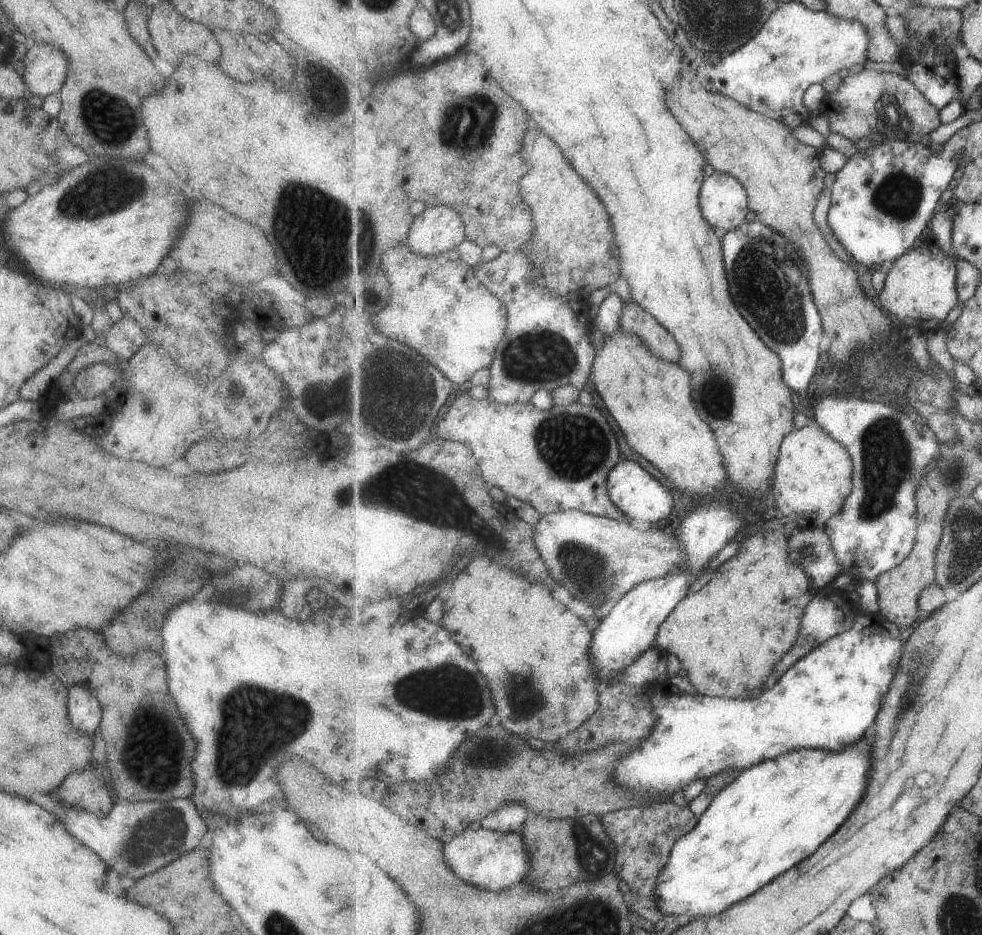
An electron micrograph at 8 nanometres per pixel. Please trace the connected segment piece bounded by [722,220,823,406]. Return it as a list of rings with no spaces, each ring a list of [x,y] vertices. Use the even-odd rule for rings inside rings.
[[[759,220],[743,223],[722,234],[722,245],[731,292],[735,294],[735,302],[739,302],[739,310],[743,310],[751,326],[759,330],[763,342],[782,358],[783,378],[787,384],[805,400],[805,406],[811,406],[807,388],[817,372],[823,324],[813,302],[809,268],[804,258],[794,242]]]

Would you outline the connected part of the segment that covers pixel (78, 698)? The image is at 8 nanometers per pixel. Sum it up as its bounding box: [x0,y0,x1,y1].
[66,684,99,735]

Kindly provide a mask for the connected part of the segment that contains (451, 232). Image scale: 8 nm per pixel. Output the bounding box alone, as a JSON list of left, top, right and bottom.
[407,206,466,256]

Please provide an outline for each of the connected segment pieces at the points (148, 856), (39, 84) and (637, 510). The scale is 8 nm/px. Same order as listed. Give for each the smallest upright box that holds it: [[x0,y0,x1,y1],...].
[[56,796,207,878],[21,43,67,97],[607,460,675,524]]

